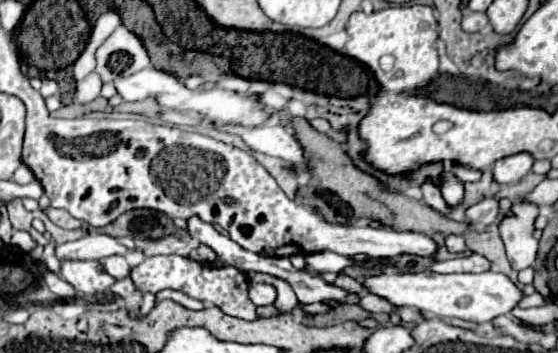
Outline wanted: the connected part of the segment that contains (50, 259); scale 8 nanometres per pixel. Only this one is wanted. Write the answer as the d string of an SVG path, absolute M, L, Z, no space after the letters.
M49 242L44 246L41 261L52 272L59 273L60 260L55 255L55 246L54 242Z

